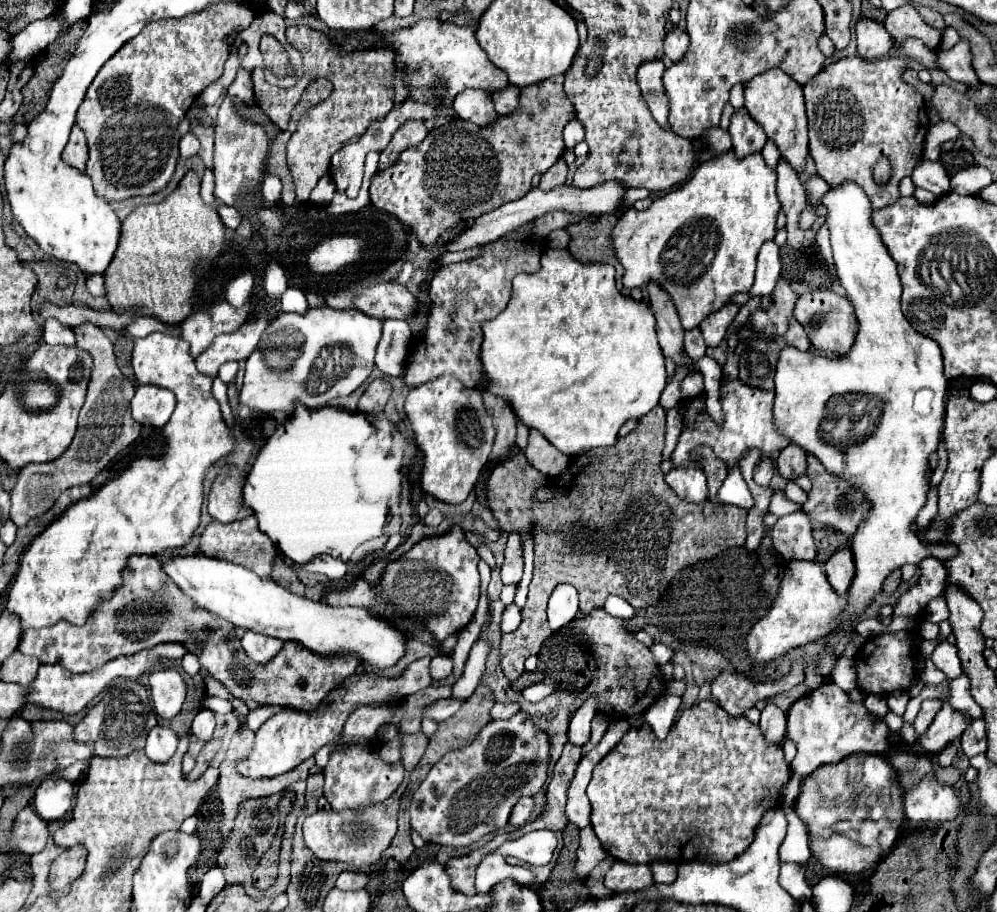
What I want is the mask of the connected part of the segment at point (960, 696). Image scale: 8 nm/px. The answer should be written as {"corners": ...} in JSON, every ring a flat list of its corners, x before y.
{"corners":[[963,672,961,676,957,676,955,680,949,680,949,688,947,688,947,696,939,698,943,704,951,704,955,710,961,710,965,714,969,714,971,718,981,718,981,708,971,700,971,692,969,692,969,676]]}

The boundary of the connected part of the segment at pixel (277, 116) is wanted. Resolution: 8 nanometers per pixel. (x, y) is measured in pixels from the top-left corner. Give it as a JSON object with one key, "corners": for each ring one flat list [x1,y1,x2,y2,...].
{"corners":[[261,68,253,70,251,76,253,76,253,86,255,86,255,102,271,118,271,122,275,122,281,130,287,130,291,110,295,108,295,104,301,100,301,94,303,94,303,86,305,86,303,80,295,84,293,88,283,90,283,88,267,84]]}

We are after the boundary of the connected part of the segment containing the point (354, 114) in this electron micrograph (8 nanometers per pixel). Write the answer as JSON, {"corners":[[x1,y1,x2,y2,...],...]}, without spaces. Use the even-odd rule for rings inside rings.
{"corners":[[293,24,287,28,287,42,291,42,295,48,301,48,307,64,321,64,317,74,321,78,331,80,333,84,331,96,319,104,319,112,325,122,323,128,325,134,321,140,317,140,315,154,309,154,307,162,303,162,303,152,293,150,295,148,293,140,289,140,287,148,287,164,293,174,297,200,307,202,317,180,327,174,331,156,353,136,363,134,363,130,367,130,371,120,383,118,383,114,387,114,393,108,393,84,397,68,395,68,395,52,391,48,367,48,367,50,353,50,349,54,339,54,339,50,335,50,335,44,327,40,323,32,301,24]]}

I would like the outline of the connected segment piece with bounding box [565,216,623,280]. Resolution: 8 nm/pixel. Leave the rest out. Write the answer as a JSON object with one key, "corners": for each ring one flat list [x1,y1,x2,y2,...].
{"corners":[[601,216,601,218,583,218,581,222,569,224,565,230,571,236,569,248,581,262,605,262,617,268,617,278,623,278,623,266,615,256,611,246,611,232,619,216]]}

